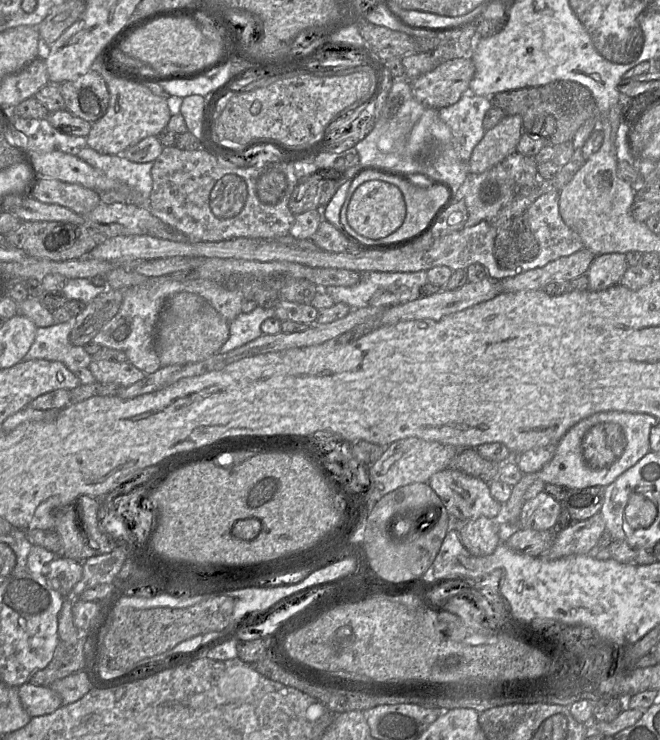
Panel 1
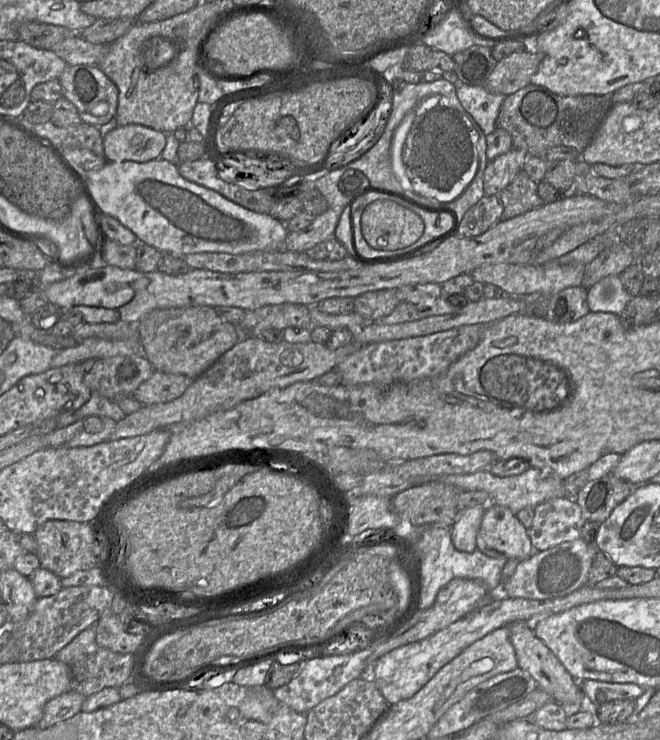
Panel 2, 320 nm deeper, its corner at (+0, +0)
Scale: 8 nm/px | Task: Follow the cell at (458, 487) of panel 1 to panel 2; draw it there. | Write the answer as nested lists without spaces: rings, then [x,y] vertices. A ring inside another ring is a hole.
[[[489,503],[476,538],[477,549],[492,558],[525,560],[534,554],[528,535],[516,514],[509,508]]]

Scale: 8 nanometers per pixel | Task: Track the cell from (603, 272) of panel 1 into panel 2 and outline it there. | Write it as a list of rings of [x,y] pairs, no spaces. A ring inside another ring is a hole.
[[[611,275],[587,289],[591,312],[607,312],[619,315],[632,299],[625,289],[620,275]]]

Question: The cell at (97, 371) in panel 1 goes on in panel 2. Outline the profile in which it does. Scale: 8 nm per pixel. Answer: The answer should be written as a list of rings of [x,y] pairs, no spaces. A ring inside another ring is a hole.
[[[155,370],[148,380],[140,384],[132,396],[142,405],[170,402],[180,397],[192,382],[193,379],[185,375]]]

